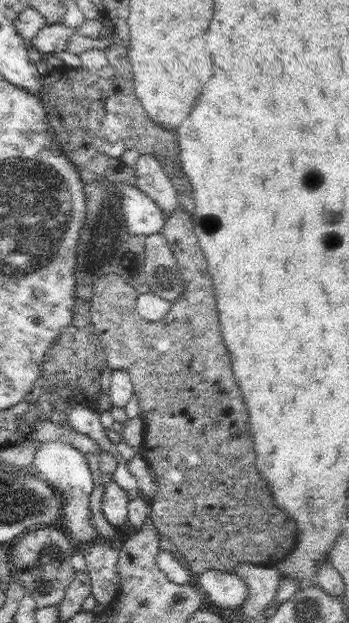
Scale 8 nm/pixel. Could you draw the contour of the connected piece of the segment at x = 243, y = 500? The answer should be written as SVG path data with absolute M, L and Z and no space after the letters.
M178 204L171 216L166 217L165 226L161 228L161 232L165 235L169 247L175 253L177 267L181 271L181 278L185 281L185 286L182 287L184 290L183 295L180 295L180 298L175 303L171 303L172 306L169 313L159 321L144 321L136 311L136 299L139 298L139 294L119 274L102 275L95 282L95 294L93 294L93 304L91 304L92 322L98 337L97 340L101 341L103 350L106 353L108 367L113 371L126 371L131 377L134 392L139 397L139 410L141 417L145 420L146 427L145 441L141 444L140 453L148 460L153 473L155 473L155 479L157 479L157 496L151 500L151 518L156 524L158 532L175 544L175 548L183 555L183 558L189 564L189 568L195 574L202 574L205 570L217 570L235 574L234 568L239 563L244 562L274 566L277 562L285 559L285 556L295 548L297 521L275 503L267 481L261 477L261 473L259 473L259 469L255 465L255 443L253 443L254 437L250 426L249 413L247 412L243 391L239 389L237 379L235 379L231 354L223 339L215 285L213 285L211 273L207 270L207 259L205 259L203 249L201 249L194 231L193 217Z

